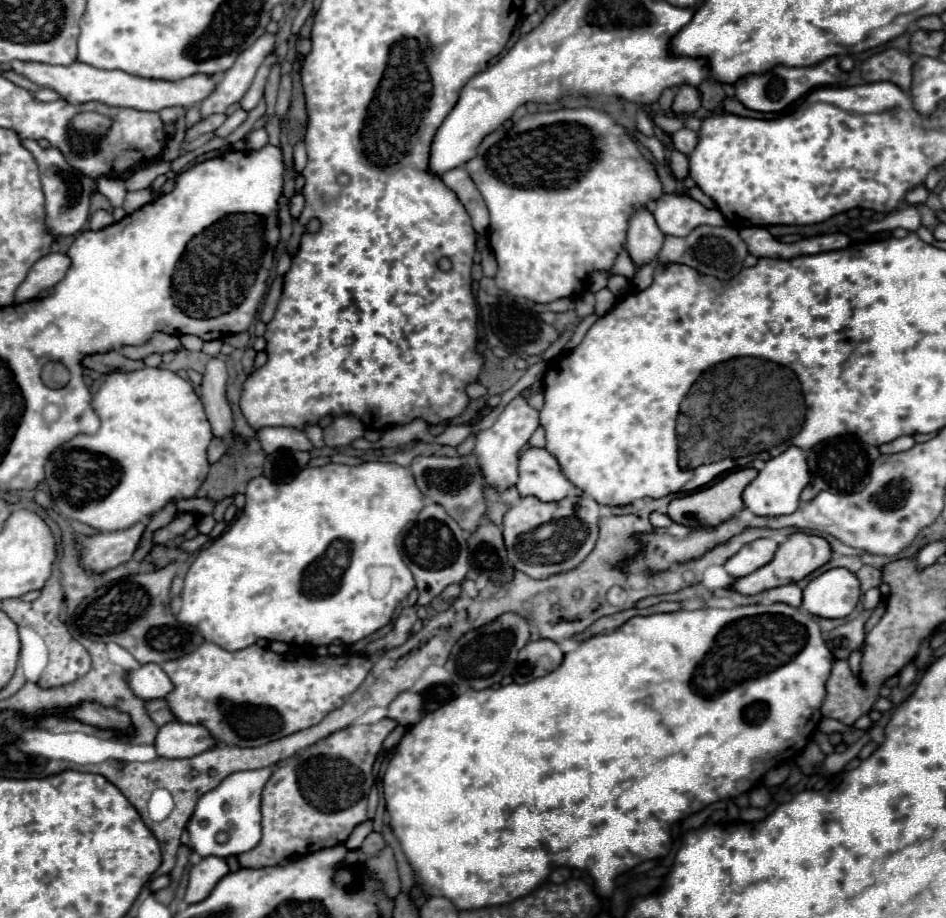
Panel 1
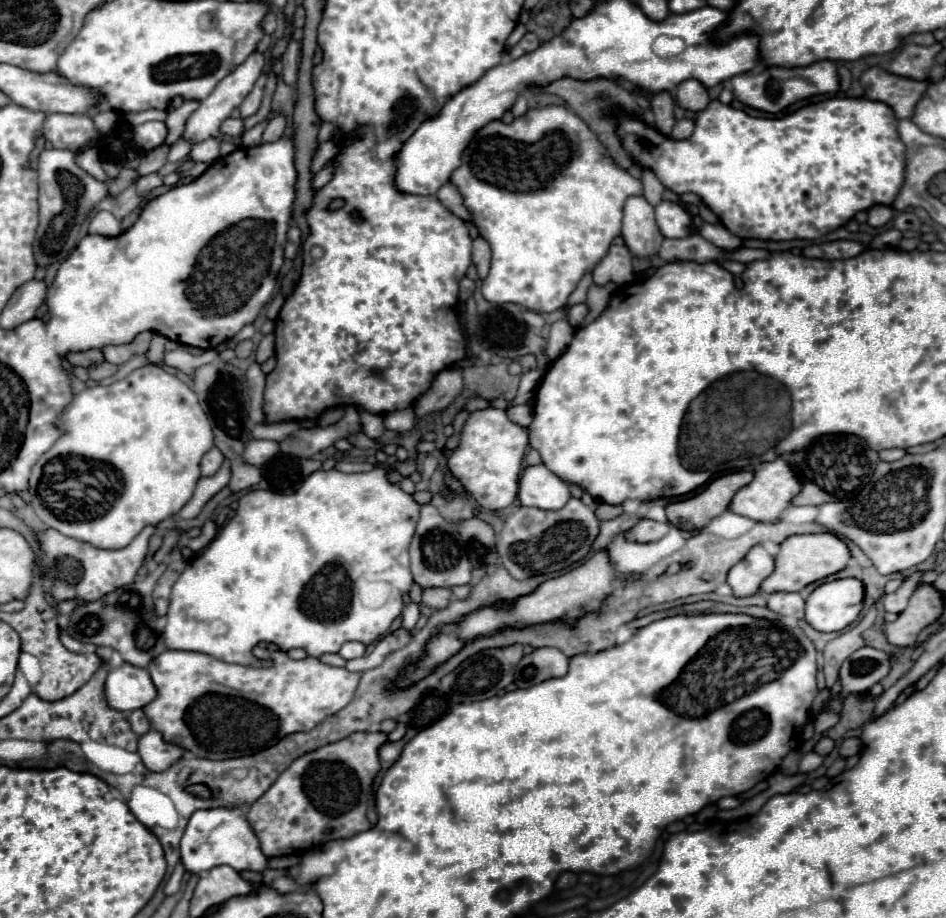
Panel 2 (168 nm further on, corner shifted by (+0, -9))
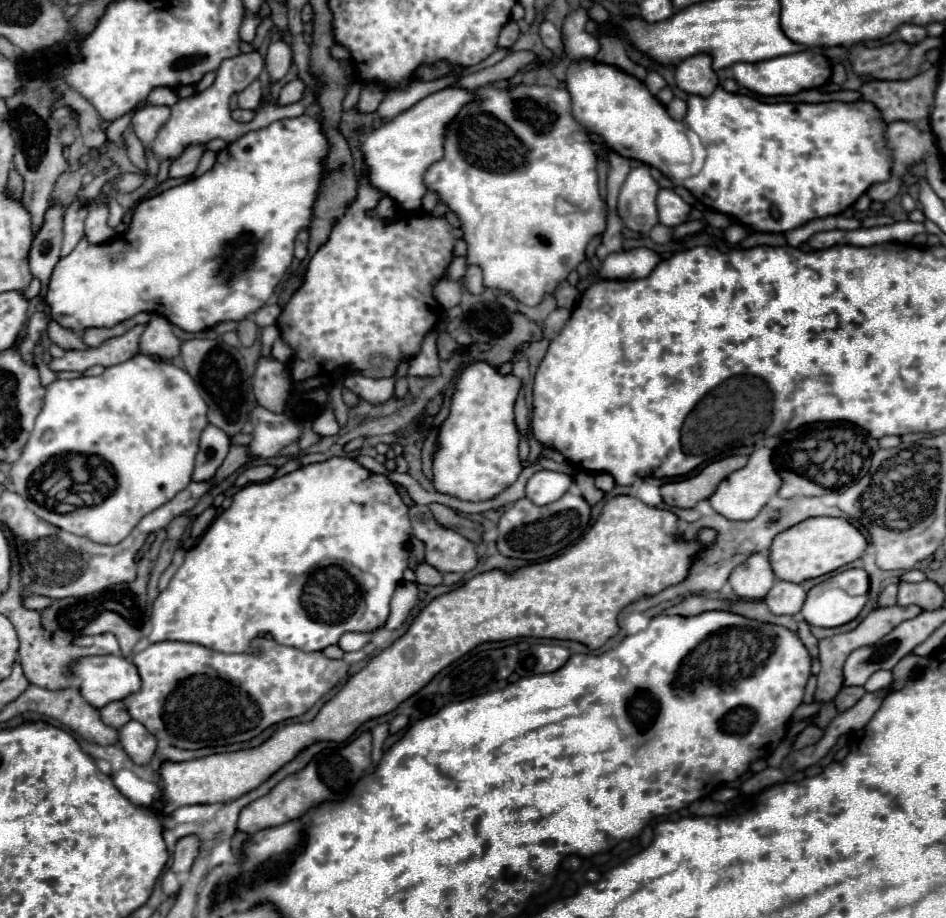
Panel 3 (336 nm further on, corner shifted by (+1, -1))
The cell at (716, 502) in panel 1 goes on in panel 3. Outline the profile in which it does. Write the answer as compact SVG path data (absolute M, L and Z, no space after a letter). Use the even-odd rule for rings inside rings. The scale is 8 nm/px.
M728 456L718 462L712 462L696 476L684 478L680 482L662 484L660 486L662 500L672 508L694 508L696 502L706 500L728 474L744 466L746 466L746 456Z

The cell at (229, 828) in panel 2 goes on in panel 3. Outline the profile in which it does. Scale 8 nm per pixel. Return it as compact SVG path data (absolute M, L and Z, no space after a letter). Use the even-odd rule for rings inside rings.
M186 836L178 840L176 850L174 850L174 860L172 860L172 872L176 874L190 872L190 866L194 864L198 850L200 850L200 842L196 836Z

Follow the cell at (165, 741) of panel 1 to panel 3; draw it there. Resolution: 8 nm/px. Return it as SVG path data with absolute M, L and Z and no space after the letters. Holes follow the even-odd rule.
M130 720L118 730L118 744L134 764L148 764L156 750L156 738L136 720Z

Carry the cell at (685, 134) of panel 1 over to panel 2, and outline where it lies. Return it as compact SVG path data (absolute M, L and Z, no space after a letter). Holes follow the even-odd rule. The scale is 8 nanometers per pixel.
M681 120L681 122L677 122L675 128L671 130L669 138L673 138L673 140L685 140L685 138L689 138L691 134L693 134L693 122L691 122L691 120Z

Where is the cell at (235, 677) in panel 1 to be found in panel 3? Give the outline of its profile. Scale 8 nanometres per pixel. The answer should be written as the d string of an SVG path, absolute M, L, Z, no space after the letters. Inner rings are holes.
M264 636L254 638L252 648L258 650L258 654L222 654L188 642L150 644L132 658L142 686L138 692L124 698L128 714L158 740L164 740L176 748L196 750L246 742L282 720L302 716L342 678L346 678L350 668L344 660L330 660L322 652L302 652L298 648L280 646L276 640Z

